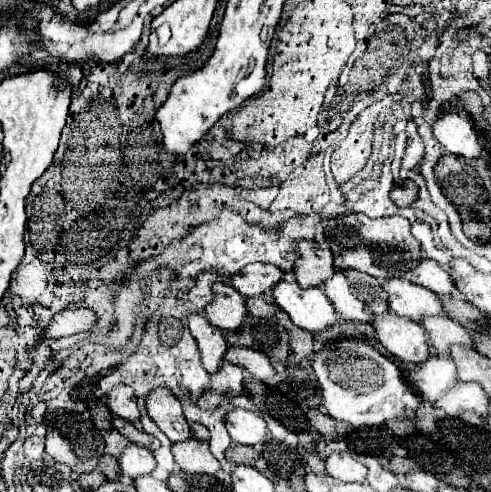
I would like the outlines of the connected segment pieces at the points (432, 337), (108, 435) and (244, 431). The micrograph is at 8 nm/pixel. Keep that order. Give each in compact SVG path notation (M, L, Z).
M426 316L426 318L422 318L420 324L428 332L426 338L428 338L430 346L434 348L434 352L438 352L438 354L448 354L448 348L452 342L472 348L470 334L450 316Z
M108 430L104 432L104 444L106 444L106 452L114 458L118 458L122 454L122 450L130 444L124 436L120 436L118 430Z
M232 408L226 418L226 428L228 428L228 434L230 438L236 442L236 444L248 444L248 446L260 446L266 442L268 438L268 428L266 428L266 422L250 412L250 410L244 410L244 408Z

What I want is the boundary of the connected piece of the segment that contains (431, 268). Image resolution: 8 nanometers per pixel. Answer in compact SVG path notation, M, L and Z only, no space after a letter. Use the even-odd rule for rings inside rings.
M422 258L422 262L412 270L410 280L442 296L450 296L454 292L454 282L450 274L430 258Z

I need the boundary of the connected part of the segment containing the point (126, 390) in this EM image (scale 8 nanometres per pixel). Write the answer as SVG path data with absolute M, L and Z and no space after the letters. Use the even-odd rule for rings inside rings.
M116 386L112 388L108 394L106 394L106 406L110 408L110 412L114 416L120 416L128 422L138 422L140 420L140 414L138 414L138 408L136 408L136 398L134 398L134 390L130 386Z

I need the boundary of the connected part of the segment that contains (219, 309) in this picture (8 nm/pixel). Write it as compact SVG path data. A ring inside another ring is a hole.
M216 282L212 290L214 290L214 302L210 302L210 306L206 306L204 310L208 322L218 326L220 330L238 330L246 316L244 306L246 298L238 294L238 290L222 282Z

